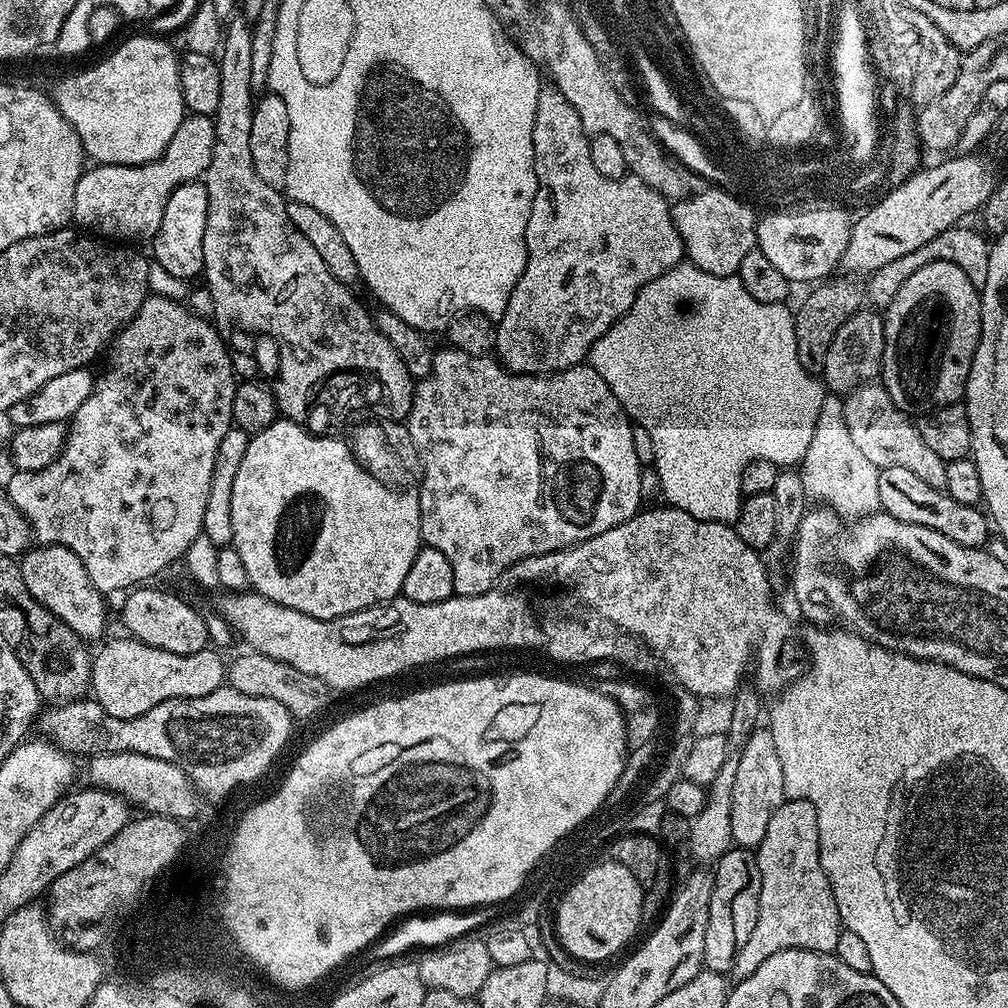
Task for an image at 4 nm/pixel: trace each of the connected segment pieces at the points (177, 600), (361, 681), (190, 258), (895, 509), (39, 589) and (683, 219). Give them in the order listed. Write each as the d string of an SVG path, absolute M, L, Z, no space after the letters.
M137 586L123 597L124 609L120 612L120 620L131 639L158 650L170 650L170 654L198 654L209 647L203 611L199 612L194 605L187 604L182 597L172 592L148 587L152 586Z
M496 586L482 594L453 594L448 600L429 604L410 602L401 594L385 604L375 604L373 608L364 608L361 612L333 620L314 618L310 614L290 610L290 606L282 606L255 590L225 591L223 595L218 608L219 615L223 616L239 639L241 636L248 643L251 651L266 654L266 658L274 658L278 662L286 662L286 666L294 666L294 670L302 670L302 674L314 674L314 678L327 684L329 689L341 688L344 692L351 688L364 688L375 680L388 680L407 668L420 668L435 660L452 660L455 656L468 656L471 652L496 652L499 648L528 648L542 636L538 620L536 622L532 617L527 602L516 592L499 592Z
M203 182L183 184L168 195L166 208L162 214L162 226L158 226L150 244L155 267L157 264L166 275L173 276L176 280L192 280L195 276L197 279L203 273L202 238L206 234L207 213L208 191Z
M886 466L875 473L874 500L882 511L898 518L898 522L933 528L938 530L938 534L946 534L950 542L958 542L958 546L984 548L987 545L990 520L977 505L954 502L944 489L922 482L922 478L902 466Z
M61 544L32 546L23 556L19 557L18 563L22 582L26 582L26 590L30 590L30 594L34 594L36 601L42 606L46 606L46 610L50 610L50 614L54 614L62 622L66 622L66 626L70 626L70 630L74 630L74 634L78 634L80 639L85 642L101 639L99 636L103 634L104 627L108 624L108 612L104 609L105 597L96 589L94 582L90 582L90 574L86 574L86 566L82 566L82 558L78 558L78 554L74 554L74 550Z
M708 186L705 192L693 191L671 205L672 221L684 243L685 257L706 274L737 275L742 258L756 248L758 212L743 204L739 195L721 187Z

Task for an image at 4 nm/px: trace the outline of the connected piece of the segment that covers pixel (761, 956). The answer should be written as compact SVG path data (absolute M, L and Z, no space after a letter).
M785 799L778 810L774 810L774 818L770 818L770 826L766 826L766 838L762 838L760 847L755 849L760 875L760 897L758 898L758 922L754 926L750 938L746 938L746 946L738 950L738 958L734 962L731 975L737 981L750 978L766 958L774 958L782 950L806 950L807 952L835 953L838 938L842 931L838 902L834 902L834 890L822 870L820 847L818 846L818 814L814 806L805 800Z

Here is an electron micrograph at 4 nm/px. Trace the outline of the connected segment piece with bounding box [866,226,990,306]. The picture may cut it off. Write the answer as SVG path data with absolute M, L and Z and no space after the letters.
M964 227L948 228L942 234L938 234L938 238L930 238L930 242L918 246L918 250L910 250L910 254L902 254L902 258L894 258L894 262L886 262L886 266L871 273L866 280L867 299L880 304L876 306L887 306L894 298L894 294L902 290L902 282L906 282L906 278L910 278L914 270L922 270L922 266L930 262L954 262L954 266L958 266L958 270L962 270L962 274L970 278L970 282L977 290L983 290L986 286L986 274L990 270L988 253L990 244L983 231L975 232L972 228Z

